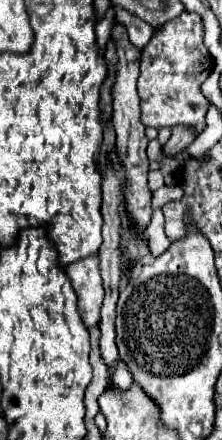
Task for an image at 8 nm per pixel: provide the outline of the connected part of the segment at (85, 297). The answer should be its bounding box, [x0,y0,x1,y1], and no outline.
[66,255,104,329]

